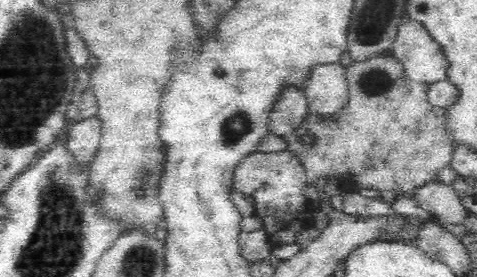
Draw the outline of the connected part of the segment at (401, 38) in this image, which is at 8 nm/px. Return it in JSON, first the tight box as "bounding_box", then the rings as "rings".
{"bounding_box":[390,20,449,85],"rings":[[[407,20],[399,25],[390,54],[397,57],[414,81],[428,85],[447,79],[449,63],[444,51],[419,20]]]}

